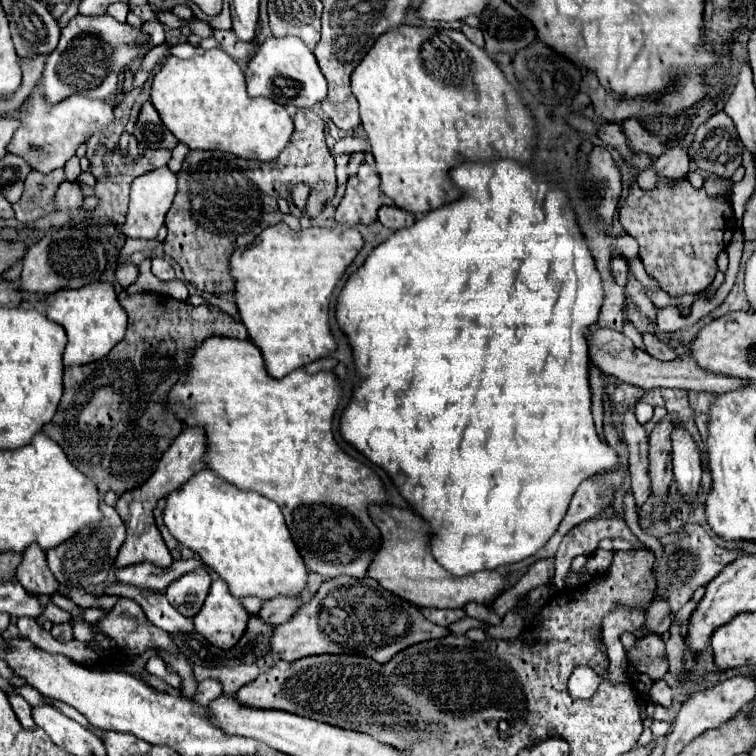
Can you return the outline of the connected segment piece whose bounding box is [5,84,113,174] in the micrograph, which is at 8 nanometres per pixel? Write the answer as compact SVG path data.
M37 84L29 96L29 102L25 102L21 108L5 114L13 116L21 122L21 126L15 130L11 142L7 144L7 152L13 152L17 156L25 156L29 160L31 168L35 170L35 156L51 158L39 160L41 172L51 172L51 168L63 168L65 162L75 156L75 150L79 144L87 142L97 130L107 130L113 120L113 108L105 100L89 100L83 96L69 96L61 100L59 104L47 104L45 96L41 94L41 84Z

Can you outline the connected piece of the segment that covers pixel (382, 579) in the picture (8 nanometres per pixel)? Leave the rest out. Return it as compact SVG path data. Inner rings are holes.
M369 506L369 516L381 532L381 548L367 568L367 576L377 580L381 588L393 592L395 596L417 604L435 608L463 608L465 602L491 604L499 592L507 586L507 578L495 570L483 570L467 576L453 576L443 566L439 566L431 554L429 544L429 524L423 522L415 512L395 508L395 506Z

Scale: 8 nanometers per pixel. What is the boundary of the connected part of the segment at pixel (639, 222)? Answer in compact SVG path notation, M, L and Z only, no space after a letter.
M661 180L657 188L649 192L643 192L637 184L633 184L627 200L623 200L619 208L619 220L625 232L639 242L639 258L645 266L645 272L655 278L659 286L671 296L685 292L695 294L705 290L713 282L717 274L717 254L727 246L735 230L735 220L729 216L733 216L733 208L727 198L711 198L707 196L705 188L697 190L687 180L677 184L671 184L671 180Z

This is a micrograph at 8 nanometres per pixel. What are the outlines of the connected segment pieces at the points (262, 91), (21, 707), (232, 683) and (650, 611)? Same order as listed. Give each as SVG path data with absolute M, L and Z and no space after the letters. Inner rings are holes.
M269 36L251 56L245 70L245 78L249 96L267 96L291 110L291 114L295 110L317 106L327 92L327 80L321 74L313 52L297 36Z
M9 694L9 702L11 702L11 706L13 706L13 710L15 710L15 714L17 714L17 718L19 718L19 722L21 722L23 728L29 728L29 730L37 728L37 726L33 724L31 706L29 706L27 700L23 700L23 698L17 696L17 694Z
M239 664L239 666L217 666L217 668L207 668L207 666L195 666L195 678L201 682L205 678L217 678L223 684L225 694L235 694L241 686L253 682L259 676L259 668L255 664Z
M653 600L645 608L645 624L637 632L633 632L635 638L643 638L647 634L663 634L671 626L671 616L669 616L669 604L663 600Z

